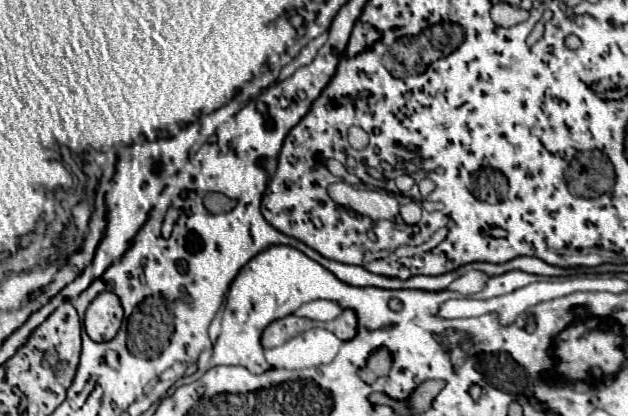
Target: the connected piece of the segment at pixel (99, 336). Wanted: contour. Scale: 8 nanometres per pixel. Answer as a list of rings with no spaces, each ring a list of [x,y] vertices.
[[[102,292],[88,306],[84,328],[92,340],[108,342],[120,330],[122,318],[124,318],[124,312],[118,296],[112,292]]]

